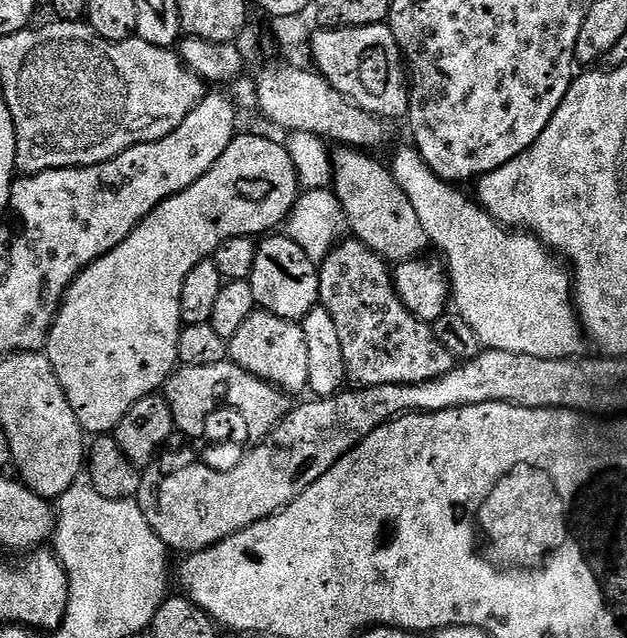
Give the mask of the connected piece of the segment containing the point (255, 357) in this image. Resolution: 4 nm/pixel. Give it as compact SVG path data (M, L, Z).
M256 310L236 330L236 334L228 342L228 356L234 363L239 364L244 370L248 370L256 378L266 380L274 384L283 392L297 394L297 392L306 392L308 388L308 342L304 342L304 330L301 323L293 320L285 320L271 312Z

